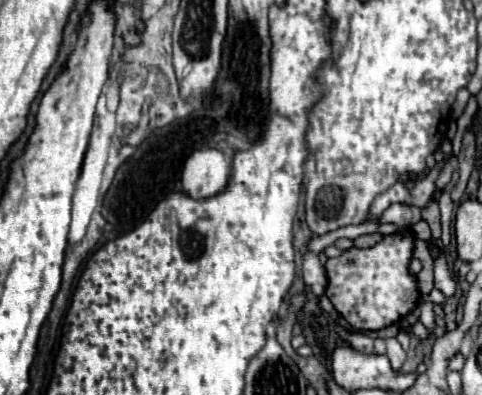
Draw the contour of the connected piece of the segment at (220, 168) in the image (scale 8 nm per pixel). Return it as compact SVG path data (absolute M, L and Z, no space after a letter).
M196 149L184 163L182 187L194 199L206 199L206 195L226 187L226 175L230 175L230 161L222 151Z

